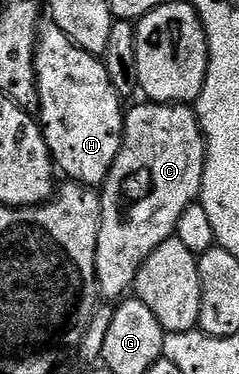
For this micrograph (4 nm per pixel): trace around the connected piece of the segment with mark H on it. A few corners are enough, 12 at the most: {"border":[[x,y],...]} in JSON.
{"border":[[51,21],[37,41],[56,170],[100,188],[125,130],[104,62]]}

